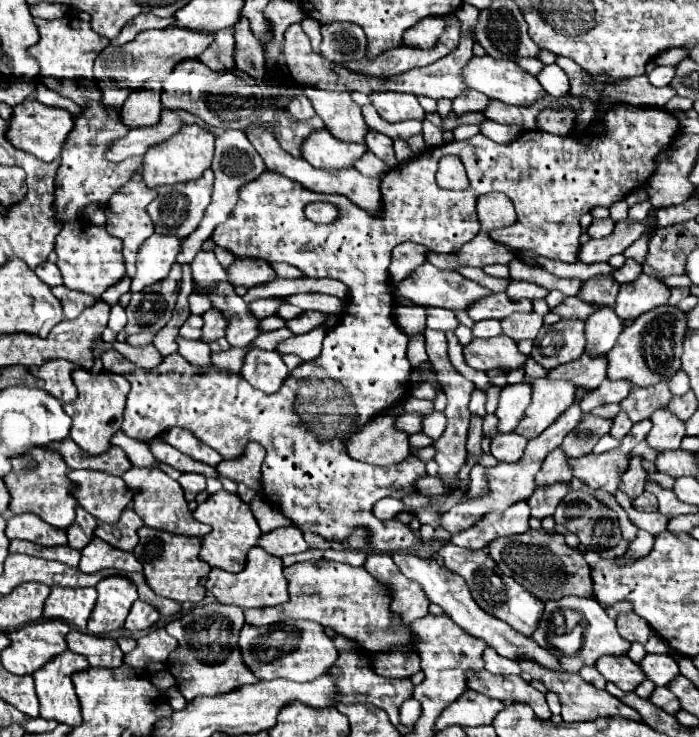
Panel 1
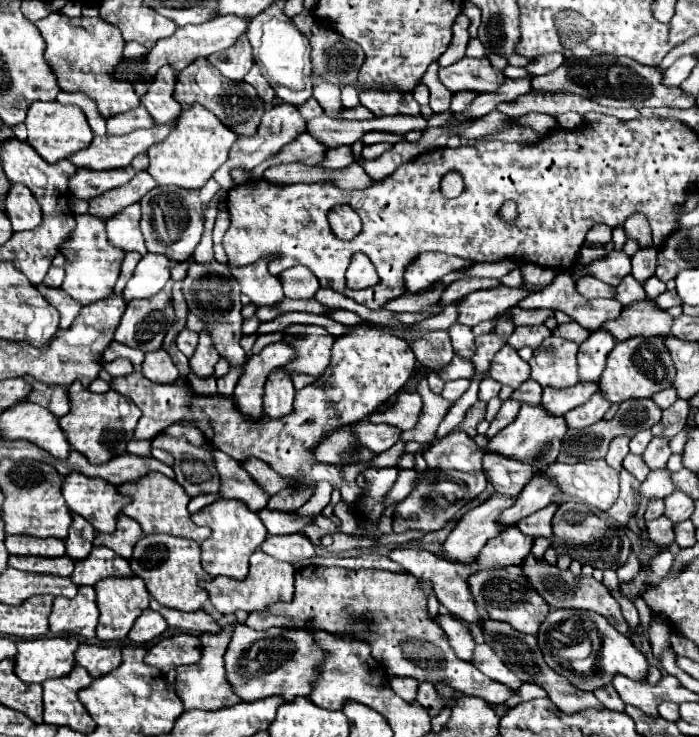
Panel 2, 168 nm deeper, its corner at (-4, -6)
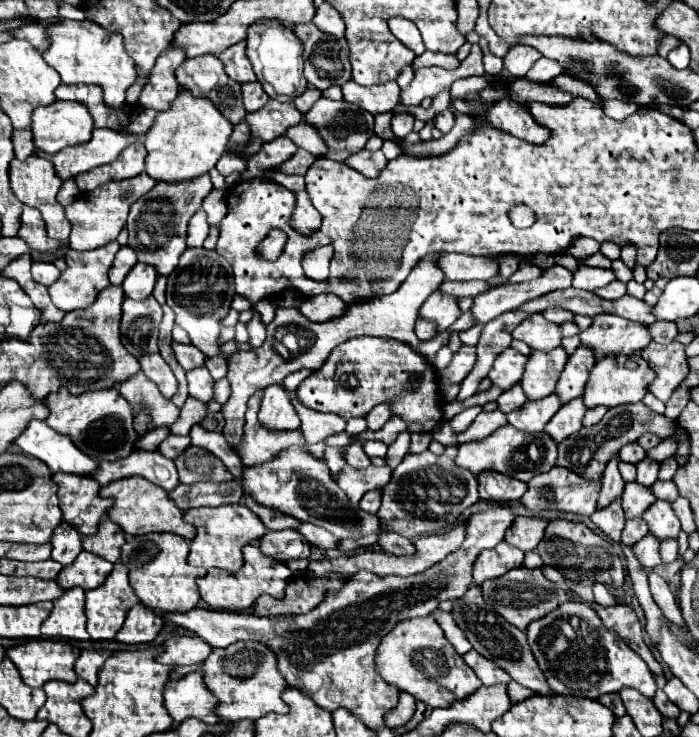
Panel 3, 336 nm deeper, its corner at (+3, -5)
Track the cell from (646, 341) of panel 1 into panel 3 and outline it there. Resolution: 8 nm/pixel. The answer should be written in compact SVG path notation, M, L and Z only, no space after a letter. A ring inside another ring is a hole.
M633 354L633 356L607 356L601 358L595 368L591 370L591 376L587 380L585 386L585 394L583 394L583 402L587 408L595 408L595 406L605 406L605 408L615 408L621 404L633 404L643 400L643 396L647 394L647 386L653 380L653 370L649 368L649 364L641 358L641 354Z

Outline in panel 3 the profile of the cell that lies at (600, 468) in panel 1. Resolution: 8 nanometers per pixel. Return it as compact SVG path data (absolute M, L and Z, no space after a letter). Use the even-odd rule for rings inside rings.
M553 466L549 472L545 474L537 474L533 476L533 480L527 482L527 492L521 496L521 504L533 514L545 514L545 512L571 512L571 514L581 514L581 516L591 516L597 508L597 496L601 490L601 484L597 482L587 482L585 478L569 472L569 468L561 468L561 466Z

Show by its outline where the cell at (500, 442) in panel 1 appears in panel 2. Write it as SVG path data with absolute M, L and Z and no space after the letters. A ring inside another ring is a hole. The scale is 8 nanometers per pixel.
M498 453L484 455L484 471L492 487L502 495L518 495L534 475L530 465L512 461L512 457L500 457Z

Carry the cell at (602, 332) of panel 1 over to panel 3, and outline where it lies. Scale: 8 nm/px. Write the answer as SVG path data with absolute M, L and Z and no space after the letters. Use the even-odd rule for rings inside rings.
M579 346L575 354L569 356L569 362L555 386L555 394L559 396L561 404L567 404L569 400L583 396L583 388L587 384L587 378L593 366L595 366L595 356L585 346Z

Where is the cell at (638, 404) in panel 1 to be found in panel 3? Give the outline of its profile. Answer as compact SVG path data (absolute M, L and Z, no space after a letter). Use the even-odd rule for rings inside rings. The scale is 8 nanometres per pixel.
M643 402L611 408L611 410L607 410L607 414L603 416L603 420L599 424L589 426L589 428L581 428L577 434L565 438L559 444L557 464L573 470L579 476L585 476L585 480L601 480L601 472L605 470L605 464L609 462L609 456L617 456L619 450L625 444L637 442L639 436L643 436L645 432L653 432L661 440L673 438L675 436L675 424L673 424L673 420L651 412Z

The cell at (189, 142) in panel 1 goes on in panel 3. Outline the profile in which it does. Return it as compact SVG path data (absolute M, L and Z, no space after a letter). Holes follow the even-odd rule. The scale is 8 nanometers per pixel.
M181 90L171 108L167 112L159 112L151 128L145 132L143 144L149 150L145 158L145 172L163 182L181 182L207 174L223 156L231 132L233 124L229 124L229 120L225 120L225 116L221 116L209 100Z

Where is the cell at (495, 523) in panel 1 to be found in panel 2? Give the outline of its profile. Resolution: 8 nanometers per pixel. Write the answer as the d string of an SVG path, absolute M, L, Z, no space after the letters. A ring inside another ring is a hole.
M512 525L512 529L504 529L498 537L488 539L484 549L478 553L476 561L470 565L470 571L520 565L530 553L532 543L532 537L524 537L524 533L520 533L520 529Z

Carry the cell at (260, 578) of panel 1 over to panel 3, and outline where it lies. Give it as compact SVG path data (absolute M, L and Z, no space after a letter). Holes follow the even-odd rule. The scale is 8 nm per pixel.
M245 546L243 548L245 564L237 572L225 572L225 570L207 570L203 578L197 580L201 598L209 608L217 610L245 610L249 608L261 594L269 594L273 598L281 598L285 594L285 584L291 578L291 570L269 556L265 556L257 546Z

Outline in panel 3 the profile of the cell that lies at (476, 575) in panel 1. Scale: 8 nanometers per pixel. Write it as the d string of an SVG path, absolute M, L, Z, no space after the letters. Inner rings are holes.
M525 566L515 568L513 572L507 572L501 578L487 580L481 590L483 590L485 602L489 606L493 606L509 624L513 624L521 630L525 630L529 626L529 622L547 616L549 612L553 612L559 606L555 584L551 580L547 580L541 570L529 570Z

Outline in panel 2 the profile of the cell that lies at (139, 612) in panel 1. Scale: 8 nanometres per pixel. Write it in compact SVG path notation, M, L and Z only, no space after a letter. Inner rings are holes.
M144 609L144 613L134 621L134 627L128 633L130 641L136 643L148 643L152 639L156 639L164 629L166 629L166 621L164 617L160 617L160 613L152 611L152 609Z

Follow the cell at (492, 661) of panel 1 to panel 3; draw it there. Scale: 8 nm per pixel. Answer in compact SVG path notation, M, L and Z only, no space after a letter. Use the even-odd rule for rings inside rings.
M475 650L467 652L463 656L463 660L467 662L467 666L473 668L473 672L483 682L483 686L493 686L493 684L499 684L499 682L511 682L509 674L503 668L499 668L497 664L493 664L491 660L487 660L485 656L481 656Z

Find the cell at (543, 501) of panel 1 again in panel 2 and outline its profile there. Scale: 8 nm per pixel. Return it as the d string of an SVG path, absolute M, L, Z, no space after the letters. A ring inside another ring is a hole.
M552 503L536 513L532 513L532 517L524 517L524 521L520 521L518 529L526 535L532 535L532 537L538 537L538 535L544 535L544 537L552 537L552 517L556 513L558 505Z

